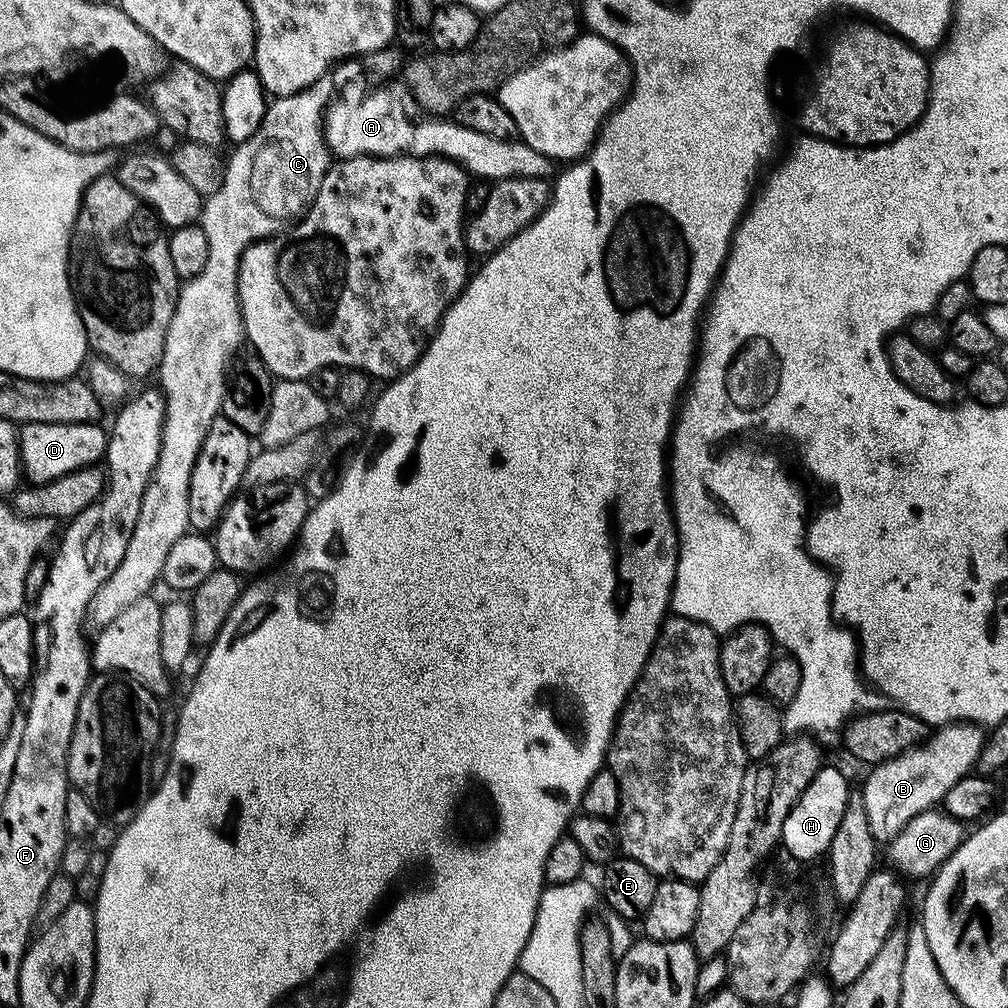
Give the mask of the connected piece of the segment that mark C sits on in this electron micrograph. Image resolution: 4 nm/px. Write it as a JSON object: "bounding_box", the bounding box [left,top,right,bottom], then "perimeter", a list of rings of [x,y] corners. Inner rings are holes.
{"bounding_box":[88,74,338,629],"perimeter":[[[325,74],[294,94],[275,97],[267,105],[265,116],[255,134],[232,148],[232,157],[229,155],[224,165],[222,186],[218,186],[215,194],[203,201],[202,215],[198,223],[206,234],[206,243],[210,246],[210,251],[206,253],[206,266],[202,266],[202,274],[181,283],[180,297],[176,303],[174,318],[170,318],[170,330],[166,330],[166,346],[162,350],[162,362],[158,369],[158,388],[164,393],[164,425],[158,462],[152,472],[152,481],[144,491],[138,510],[138,522],[134,526],[134,534],[130,534],[126,554],[122,554],[118,570],[114,570],[114,574],[110,574],[106,582],[102,582],[98,594],[94,594],[88,607],[88,620],[96,623],[97,629],[105,628],[107,624],[114,622],[114,618],[118,618],[118,614],[122,614],[122,610],[126,610],[130,602],[138,602],[138,598],[153,591],[156,580],[158,584],[168,568],[170,546],[184,539],[189,531],[188,495],[192,468],[196,465],[200,447],[210,426],[221,415],[226,377],[234,360],[232,355],[239,350],[240,343],[243,345],[246,340],[244,319],[238,302],[240,259],[250,245],[283,233],[291,228],[295,221],[303,220],[314,198],[318,198],[322,178],[330,167],[330,153],[328,145],[324,142],[324,119],[338,92],[338,87],[336,88],[330,77],[331,75]]]}

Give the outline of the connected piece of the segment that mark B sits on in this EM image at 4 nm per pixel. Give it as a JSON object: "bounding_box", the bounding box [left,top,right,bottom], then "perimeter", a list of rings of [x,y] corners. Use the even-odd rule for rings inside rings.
{"bounding_box":[860,724,985,844],"perimeter":[[[946,724],[935,729],[923,744],[875,765],[869,771],[860,795],[877,843],[886,844],[915,814],[939,805],[948,790],[971,773],[985,743],[985,731],[977,724]]]}

